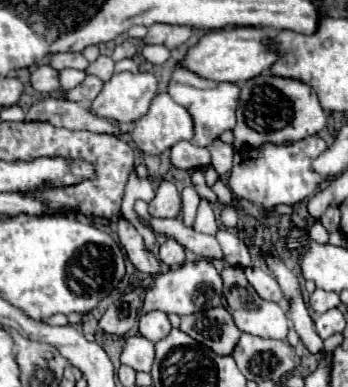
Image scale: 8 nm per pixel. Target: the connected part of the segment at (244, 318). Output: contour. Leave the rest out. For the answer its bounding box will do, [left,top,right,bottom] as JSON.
[222,266,290,340]

